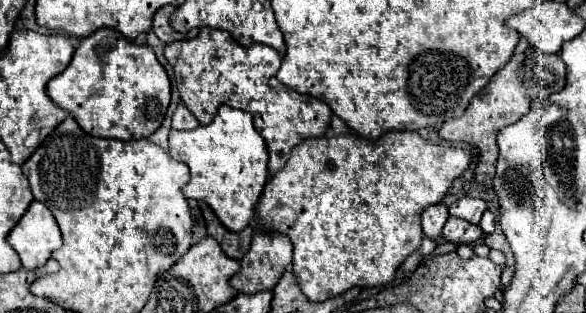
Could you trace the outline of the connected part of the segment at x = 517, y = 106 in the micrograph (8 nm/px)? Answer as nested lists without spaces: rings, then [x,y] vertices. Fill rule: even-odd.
[[[527,48],[523,54],[513,54],[511,60],[491,78],[491,82],[469,102],[463,116],[445,122],[439,128],[439,136],[445,140],[463,140],[479,150],[479,164],[475,168],[475,180],[491,186],[497,162],[497,132],[509,124],[515,124],[529,112],[535,98],[547,98],[565,88],[565,64],[559,54],[543,54],[537,48]]]

